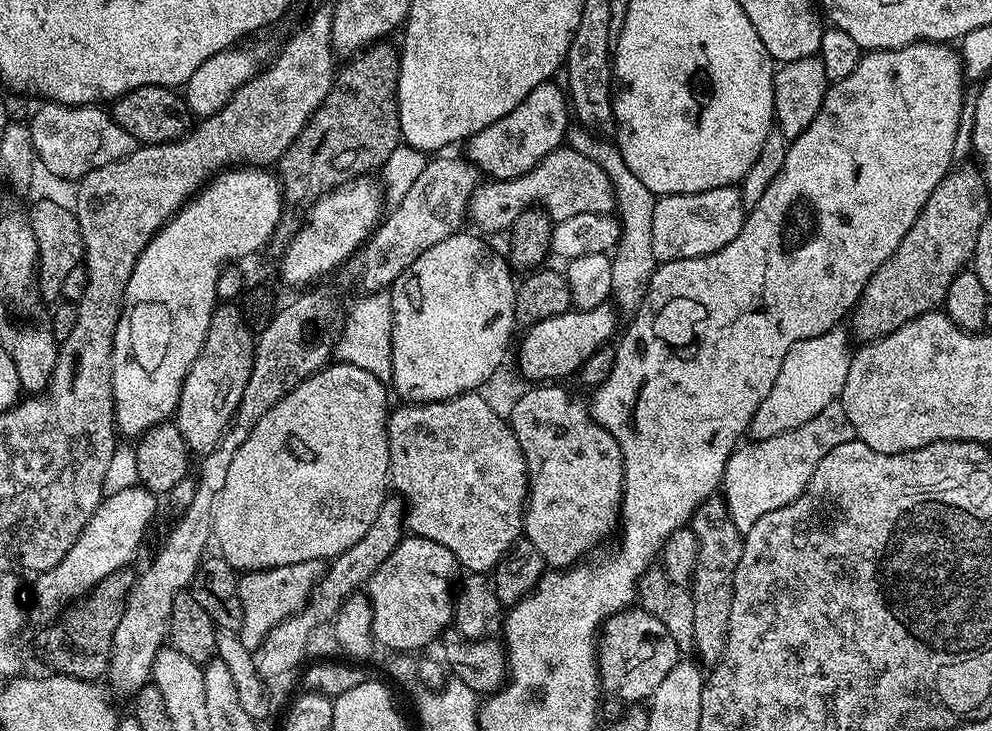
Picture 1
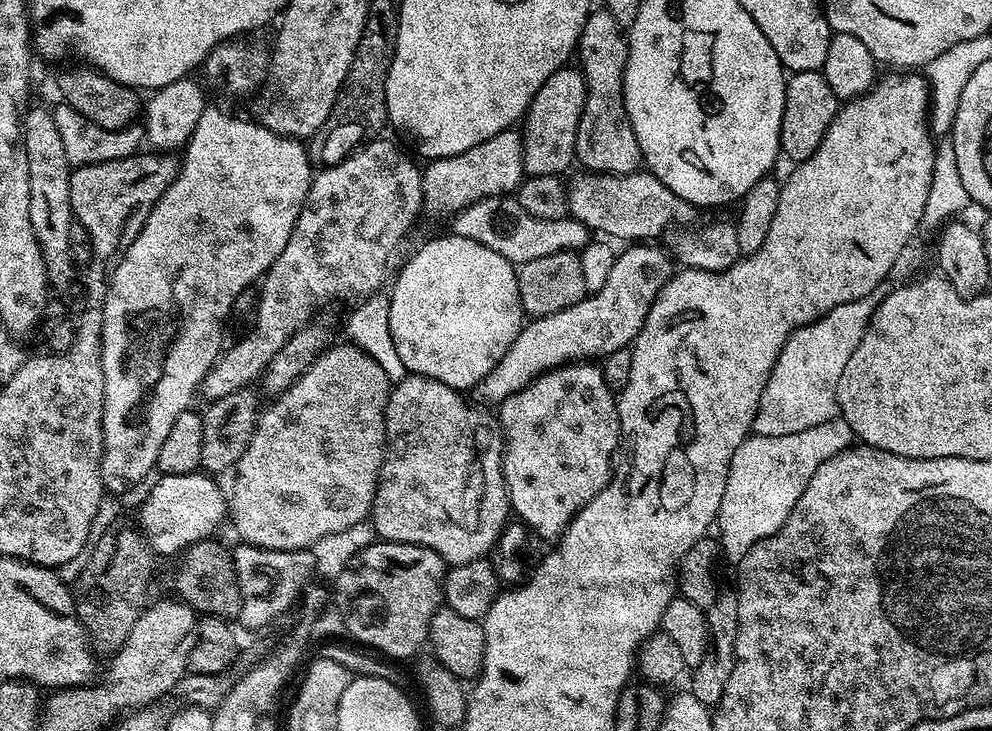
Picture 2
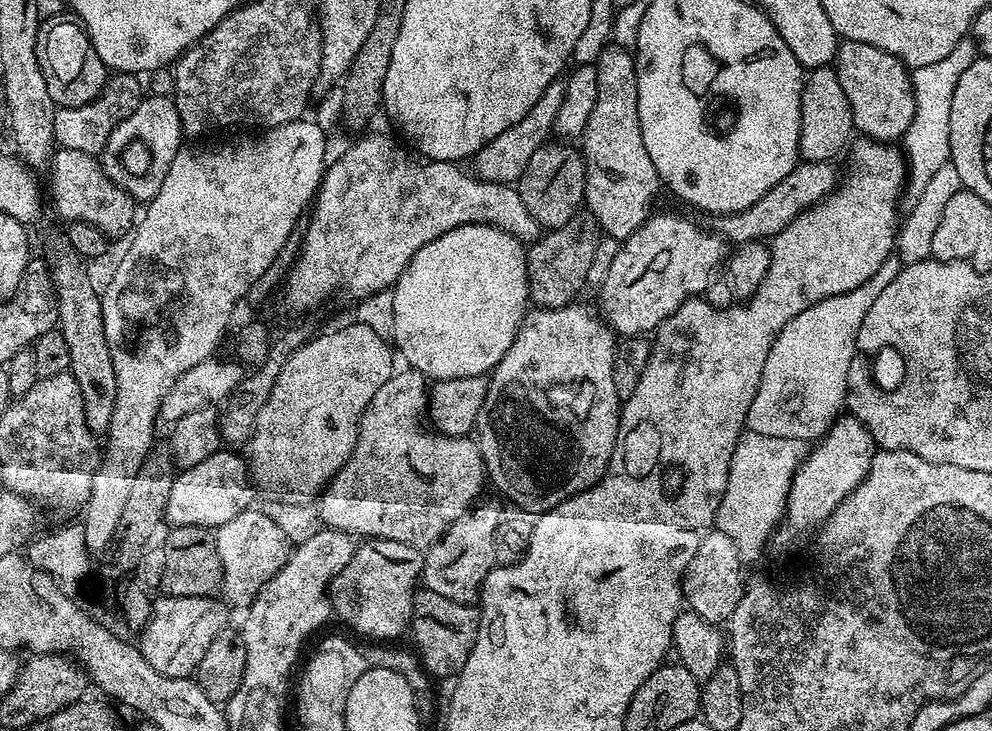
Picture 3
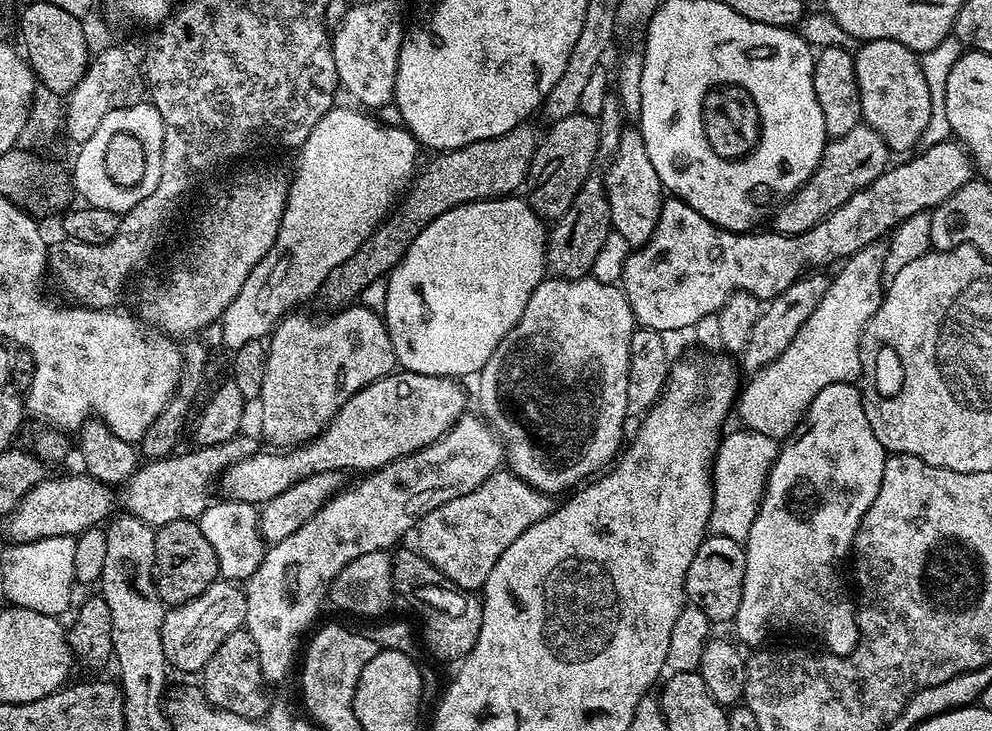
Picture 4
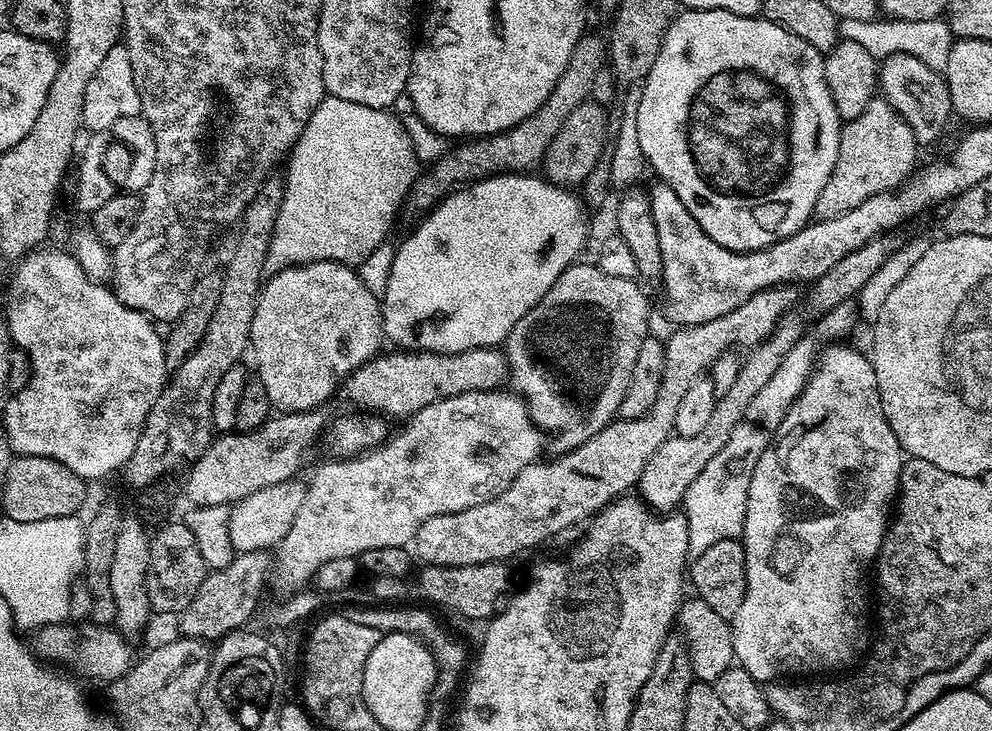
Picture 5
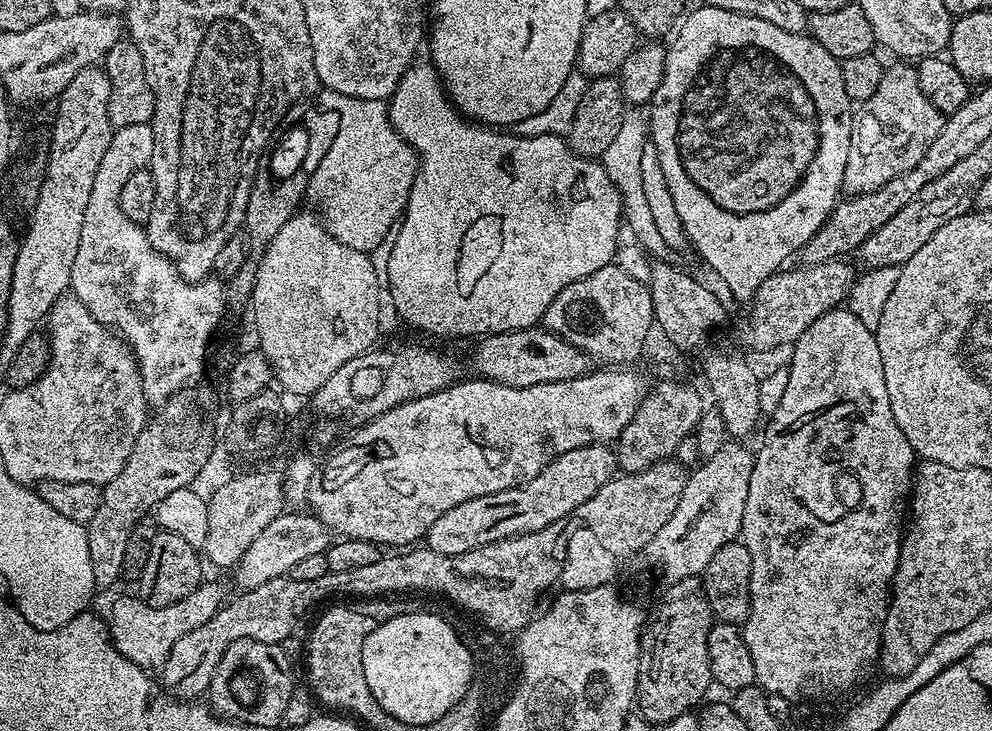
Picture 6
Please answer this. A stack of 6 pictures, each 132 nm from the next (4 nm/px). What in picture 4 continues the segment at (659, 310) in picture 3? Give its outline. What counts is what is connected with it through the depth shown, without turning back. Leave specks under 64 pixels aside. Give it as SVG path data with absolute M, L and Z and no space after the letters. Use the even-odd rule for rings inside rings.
M955 139L943 140L930 148L924 148L921 153L921 156L913 155L908 158L913 160L908 160L905 164L893 163L881 176L874 178L870 186L858 190L858 194L854 194L850 202L818 222L818 226L797 236L784 236L775 230L731 232L714 226L686 202L675 198L665 199L654 234L642 247L628 255L624 267L622 287L637 325L652 328L656 332L685 330L694 326L699 319L718 313L726 298L730 298L730 294L735 292L749 292L761 302L770 301L801 276L813 270L827 269L827 264L843 262L858 250L870 246L870 242L887 237L892 229L910 218L910 214L931 213L932 209L946 202L950 194L962 190L962 186L966 186L974 178L972 157L969 156L968 149Z

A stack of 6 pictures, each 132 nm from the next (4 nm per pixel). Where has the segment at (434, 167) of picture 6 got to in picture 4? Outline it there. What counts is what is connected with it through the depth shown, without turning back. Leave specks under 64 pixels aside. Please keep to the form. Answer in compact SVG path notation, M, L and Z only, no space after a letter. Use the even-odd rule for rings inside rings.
M519 195L497 196L494 200L475 200L469 204L459 204L446 214L434 218L414 242L410 242L410 250L398 262L398 266L388 273L386 279L388 289L386 290L386 306L382 313L384 325L388 328L390 342L394 346L397 365L405 372L417 372L418 374L430 374L431 376L451 376L453 378L475 377L490 362L490 354L498 350L498 342L514 330L514 326L522 318L522 310L526 310L526 302L530 302L530 294L538 285L546 279L546 261L548 258L548 232L545 221L540 215L528 205L527 199Z

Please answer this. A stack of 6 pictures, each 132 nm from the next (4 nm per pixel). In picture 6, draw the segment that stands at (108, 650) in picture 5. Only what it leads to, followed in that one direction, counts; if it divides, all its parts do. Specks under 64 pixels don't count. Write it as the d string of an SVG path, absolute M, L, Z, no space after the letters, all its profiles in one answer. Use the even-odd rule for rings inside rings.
M205 579L182 602L174 602L170 606L150 606L139 595L120 596L112 604L106 615L108 632L112 641L123 656L134 666L145 670L159 670L164 667L166 658L170 658L170 650L174 650L174 642L182 638L182 634L190 634L197 626L210 622L218 609L226 603L224 588L216 580Z

